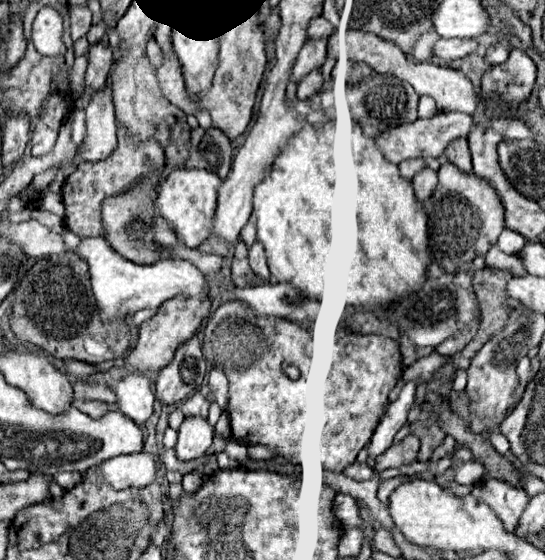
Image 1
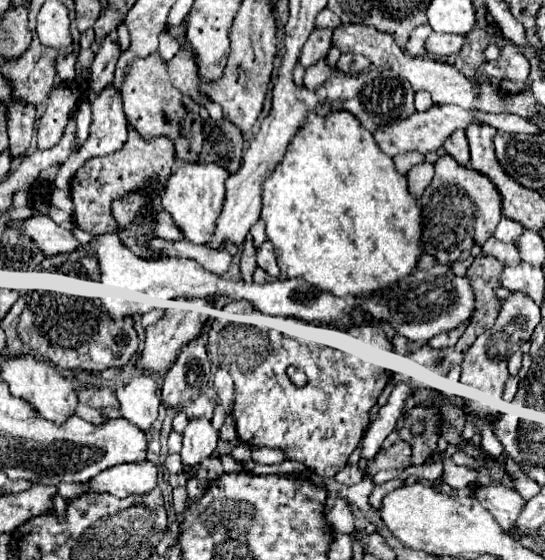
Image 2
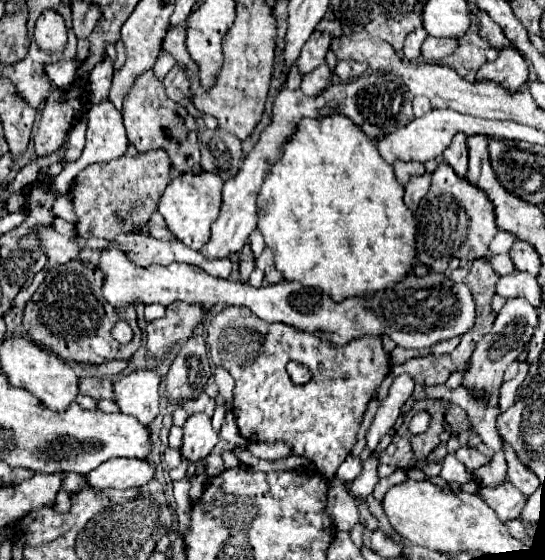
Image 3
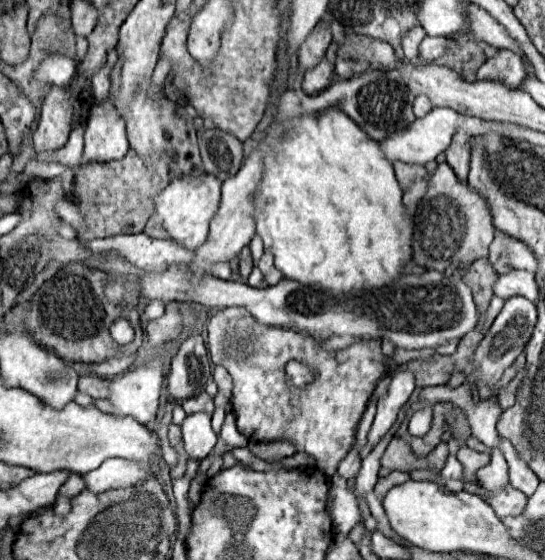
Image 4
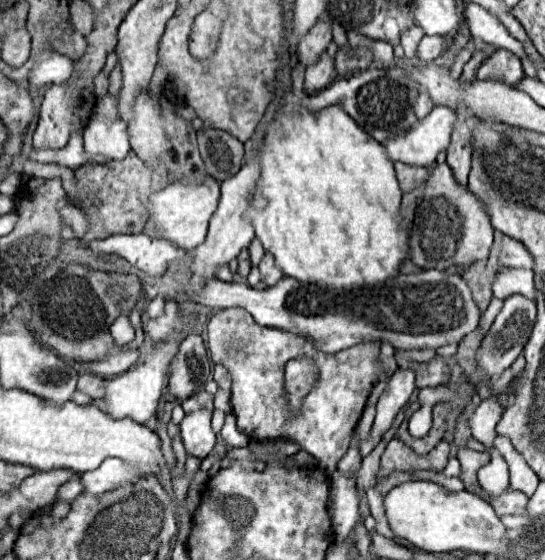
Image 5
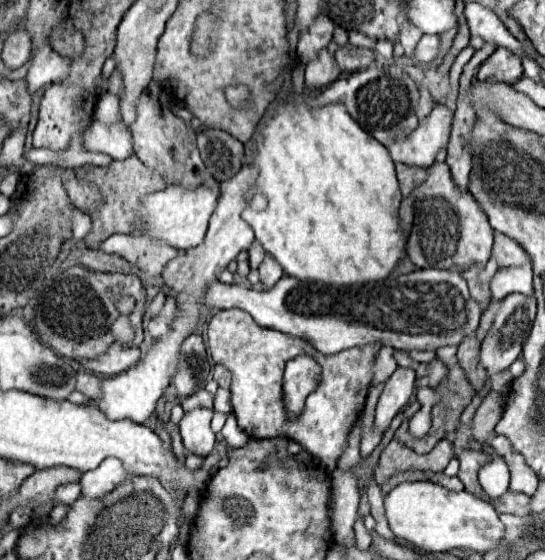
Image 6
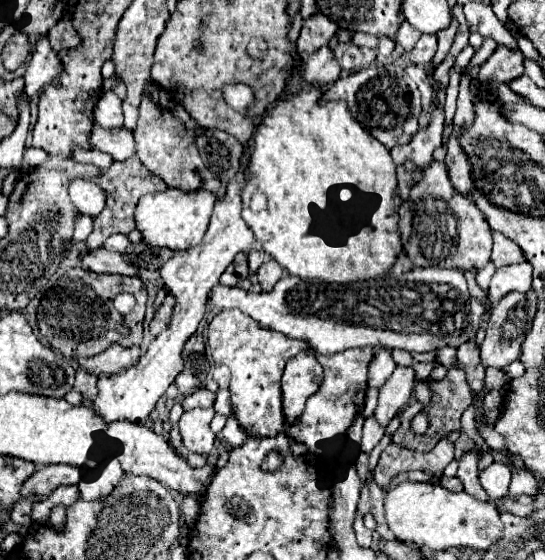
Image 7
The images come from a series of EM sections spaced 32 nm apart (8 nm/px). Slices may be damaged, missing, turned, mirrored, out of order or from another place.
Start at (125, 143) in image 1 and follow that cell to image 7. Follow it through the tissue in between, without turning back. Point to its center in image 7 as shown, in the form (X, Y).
(125, 182)

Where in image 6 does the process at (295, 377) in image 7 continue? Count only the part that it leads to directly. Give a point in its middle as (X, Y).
(303, 373)

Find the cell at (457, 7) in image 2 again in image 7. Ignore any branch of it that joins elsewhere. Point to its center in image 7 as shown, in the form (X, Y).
(425, 5)

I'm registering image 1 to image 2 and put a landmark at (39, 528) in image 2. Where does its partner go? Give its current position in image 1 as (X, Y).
(38, 517)

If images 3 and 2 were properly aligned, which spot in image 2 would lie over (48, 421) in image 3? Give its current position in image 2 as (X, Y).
(45, 431)

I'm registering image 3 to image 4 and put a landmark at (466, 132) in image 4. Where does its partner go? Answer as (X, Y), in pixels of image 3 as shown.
(466, 132)

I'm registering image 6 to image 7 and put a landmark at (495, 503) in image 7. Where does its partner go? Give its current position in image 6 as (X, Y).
(495, 503)

